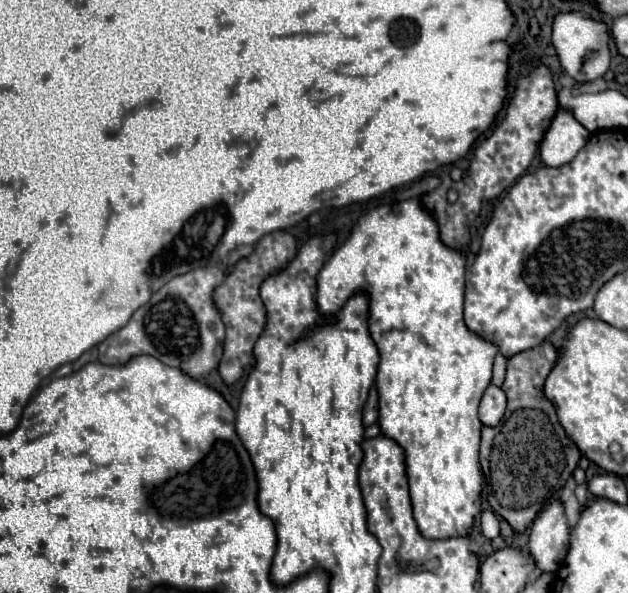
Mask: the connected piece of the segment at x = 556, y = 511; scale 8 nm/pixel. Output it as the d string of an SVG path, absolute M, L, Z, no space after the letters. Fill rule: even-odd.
M554 501L536 517L528 541L528 551L542 573L554 573L562 567L570 545L568 537L570 527L566 525L564 507L560 501Z

